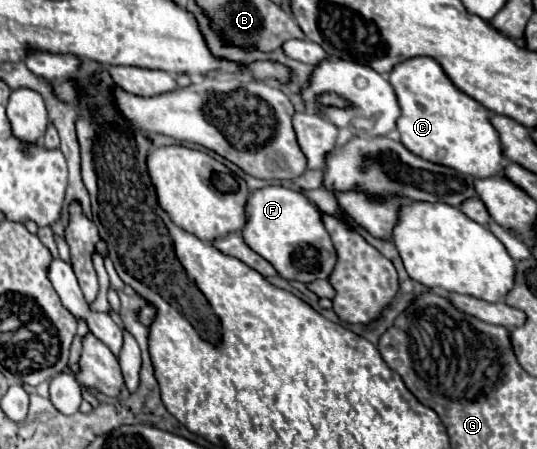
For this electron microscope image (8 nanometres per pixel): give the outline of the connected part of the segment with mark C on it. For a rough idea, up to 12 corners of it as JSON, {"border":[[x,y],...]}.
{"border":[[437,60],[389,72],[407,150],[489,178],[503,170],[491,112]]}

